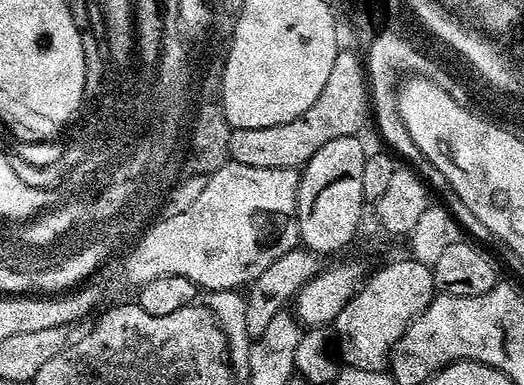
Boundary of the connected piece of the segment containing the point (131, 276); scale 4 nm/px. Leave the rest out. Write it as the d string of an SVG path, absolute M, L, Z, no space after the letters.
M227 161L216 171L208 175L205 183L205 189L199 194L198 199L194 201L189 208L182 208L176 214L169 214L166 219L157 218L131 244L130 250L123 256L124 271L128 274L128 283L132 289L139 289L144 283L154 281L154 277L186 277L190 281L196 283L197 288L209 291L235 291L237 289L247 288L258 277L258 273L262 273L262 269L267 269L270 265L274 265L274 261L278 261L278 257L282 257L288 251L297 250L300 243L300 226L298 225L298 185L300 184L300 171L297 168L290 169L254 169L254 165L242 165L241 163L233 163Z

